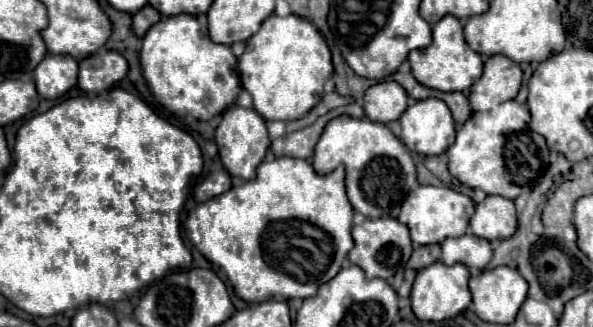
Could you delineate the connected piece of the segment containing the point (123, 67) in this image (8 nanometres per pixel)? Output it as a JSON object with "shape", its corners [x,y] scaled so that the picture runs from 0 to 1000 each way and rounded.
{"shape":[[[167,153],[133,190],[133,269],[167,287],[211,239],[214,214],[214,183],[204,165],[191,153]]]}

